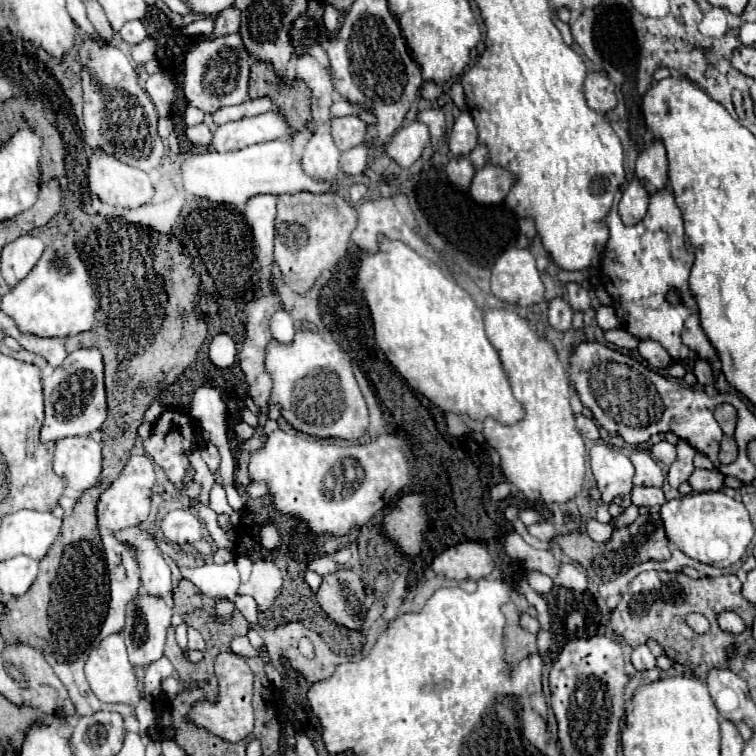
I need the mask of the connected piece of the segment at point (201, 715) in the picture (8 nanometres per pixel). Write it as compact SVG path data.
M234 652L218 654L214 662L214 670L220 682L220 700L216 704L202 702L190 710L190 720L212 734L230 734L224 738L229 742L244 740L254 728L254 714L252 714L252 670L248 668L246 660Z

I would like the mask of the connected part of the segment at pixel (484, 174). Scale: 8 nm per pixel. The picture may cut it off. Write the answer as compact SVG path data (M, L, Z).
M486 164L474 174L474 180L470 184L470 196L480 204L500 204L514 184L516 174L504 170L502 166Z

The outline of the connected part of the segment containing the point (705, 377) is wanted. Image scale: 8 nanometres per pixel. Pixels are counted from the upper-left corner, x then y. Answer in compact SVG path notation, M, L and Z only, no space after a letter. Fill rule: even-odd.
M696 360L694 374L698 378L698 384L702 384L702 386L712 384L712 368L710 368L710 364L706 360Z

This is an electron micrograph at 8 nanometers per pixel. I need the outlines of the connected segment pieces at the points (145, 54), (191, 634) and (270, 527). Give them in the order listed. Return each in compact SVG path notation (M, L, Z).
M148 38L148 40L144 40L144 42L140 42L140 44L136 44L134 48L132 48L132 60L136 62L136 64L144 64L144 62L148 62L148 60L152 60L154 56L156 56L156 42L152 40L152 38Z
M188 628L188 648L204 650L204 638L196 628Z
M272 522L264 524L264 526L260 528L258 536L260 536L260 544L262 544L264 550L270 550L270 552L272 552L272 550L278 550L278 548L280 548L282 536L280 536L280 528L278 528L276 524L272 524Z

